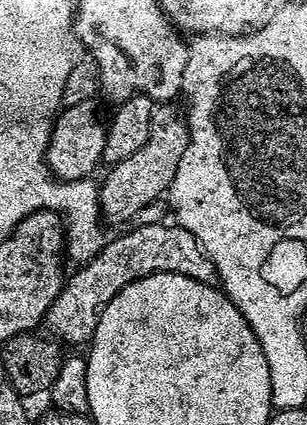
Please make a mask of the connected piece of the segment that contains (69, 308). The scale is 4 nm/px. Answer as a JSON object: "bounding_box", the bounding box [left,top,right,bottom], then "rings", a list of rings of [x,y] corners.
{"bounding_box":[45,223,217,344],"rings":[[[143,223],[107,244],[100,246],[89,262],[78,268],[75,276],[68,278],[57,293],[53,305],[49,305],[45,320],[45,331],[60,344],[90,344],[93,333],[97,329],[97,321],[101,321],[101,313],[125,285],[133,285],[133,281],[141,281],[157,273],[178,273],[193,281],[214,284],[217,276],[215,266],[207,250],[184,227],[167,223]]]}

